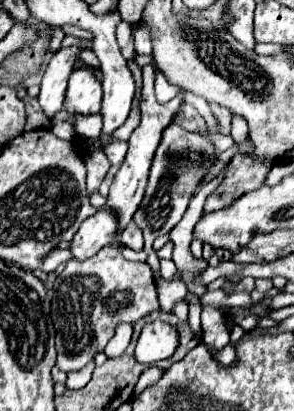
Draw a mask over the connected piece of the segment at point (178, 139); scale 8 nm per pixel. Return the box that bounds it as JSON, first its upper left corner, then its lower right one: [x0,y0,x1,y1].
[133,124,217,252]

